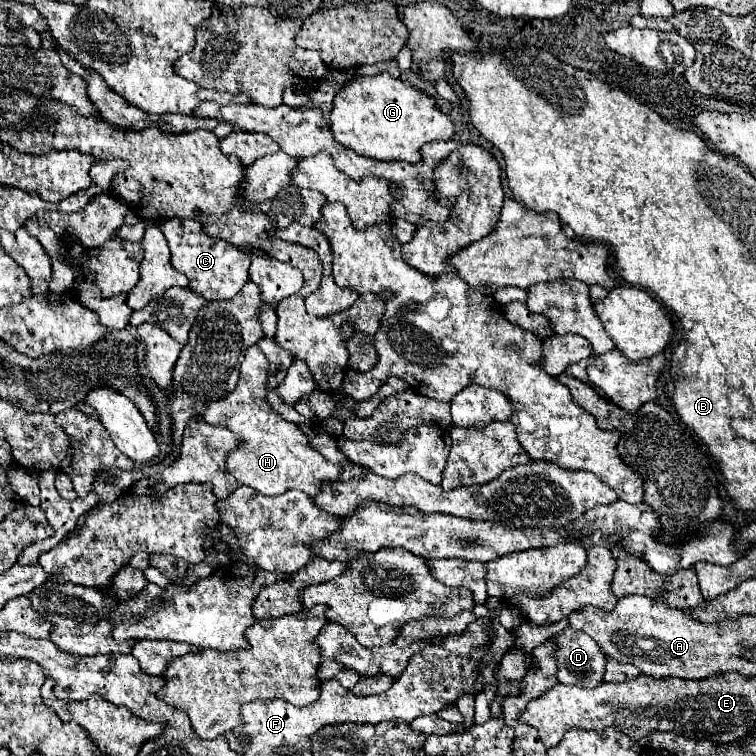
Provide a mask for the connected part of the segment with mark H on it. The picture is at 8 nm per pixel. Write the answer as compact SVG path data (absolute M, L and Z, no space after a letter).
M250 346L246 350L242 370L240 370L240 380L234 392L226 394L220 400L206 402L206 410L202 414L202 418L208 424L224 426L242 438L242 442L226 456L226 468L236 478L236 482L244 486L252 486L268 496L276 496L290 488L296 488L312 498L316 496L324 480L334 482L334 480L362 478L364 474L362 466L356 464L336 466L328 462L322 454L318 454L308 444L306 436L300 432L296 424L286 422L282 416L272 412L270 404L266 402L266 370L268 370L268 362L264 360L262 352L256 346Z

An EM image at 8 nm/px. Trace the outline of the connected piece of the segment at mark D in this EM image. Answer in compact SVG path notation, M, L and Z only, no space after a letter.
M564 628L552 638L556 644L556 666L560 684L576 684L582 688L596 688L604 682L606 654L600 646L584 632Z

